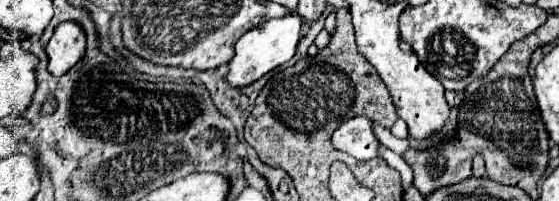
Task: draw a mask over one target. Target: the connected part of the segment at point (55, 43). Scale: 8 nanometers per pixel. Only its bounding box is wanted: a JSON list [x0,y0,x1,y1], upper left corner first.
[46,22,86,76]

